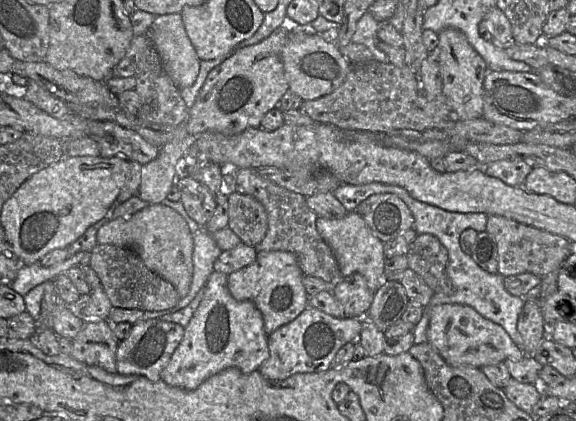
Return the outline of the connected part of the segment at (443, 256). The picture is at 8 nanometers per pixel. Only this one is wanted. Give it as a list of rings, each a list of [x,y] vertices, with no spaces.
[[[418,234],[406,253],[408,267],[414,271],[434,292],[453,294],[448,277],[448,251],[431,234]]]

